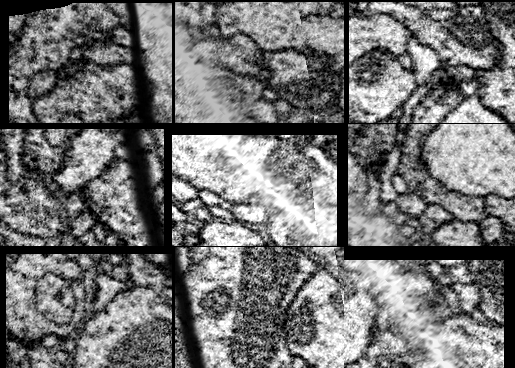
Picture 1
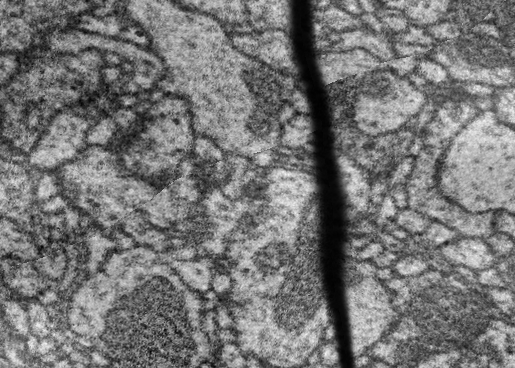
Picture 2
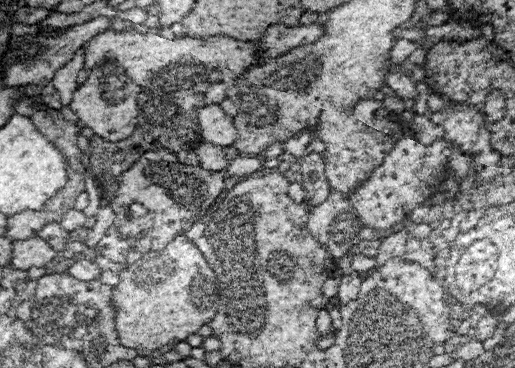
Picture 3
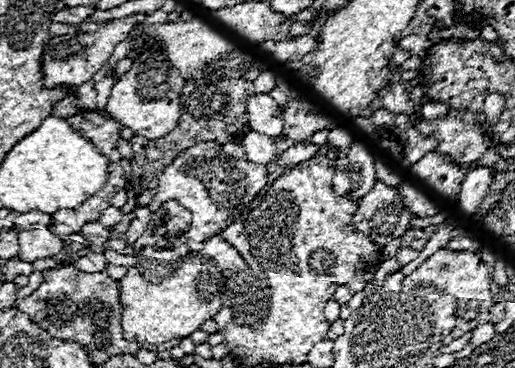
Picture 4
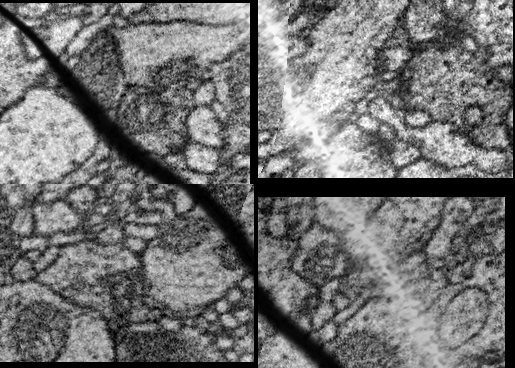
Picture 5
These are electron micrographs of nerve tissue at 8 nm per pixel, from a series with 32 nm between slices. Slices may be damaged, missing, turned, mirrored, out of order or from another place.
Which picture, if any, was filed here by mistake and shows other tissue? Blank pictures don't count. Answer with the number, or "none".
none

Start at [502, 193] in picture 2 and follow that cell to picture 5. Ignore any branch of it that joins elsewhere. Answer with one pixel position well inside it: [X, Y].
[46, 135]

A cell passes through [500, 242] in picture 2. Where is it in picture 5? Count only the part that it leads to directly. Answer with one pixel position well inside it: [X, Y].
[22, 224]

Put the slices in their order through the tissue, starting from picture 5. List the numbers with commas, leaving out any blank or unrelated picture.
5, 4, 3, 1, 2

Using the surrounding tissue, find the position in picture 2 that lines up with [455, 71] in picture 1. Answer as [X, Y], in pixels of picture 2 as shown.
[463, 86]

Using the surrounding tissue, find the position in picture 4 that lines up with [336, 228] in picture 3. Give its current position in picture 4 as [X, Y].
[380, 221]

